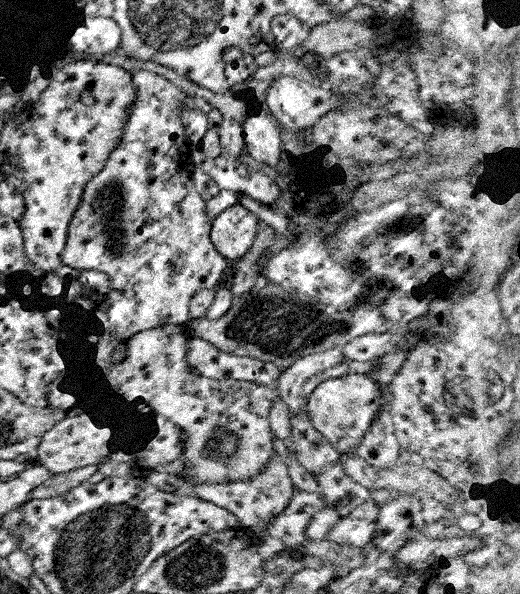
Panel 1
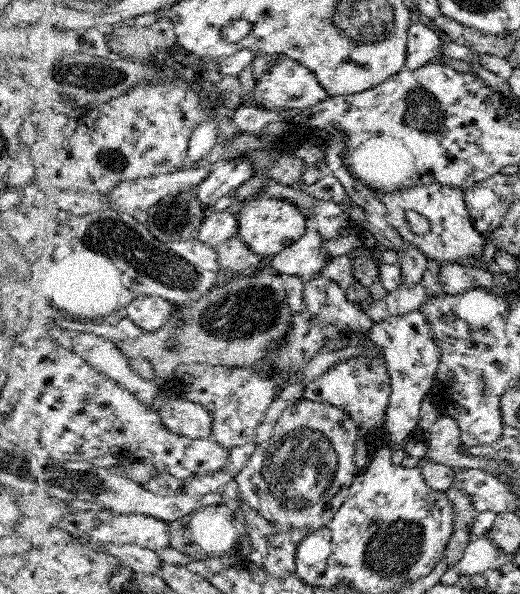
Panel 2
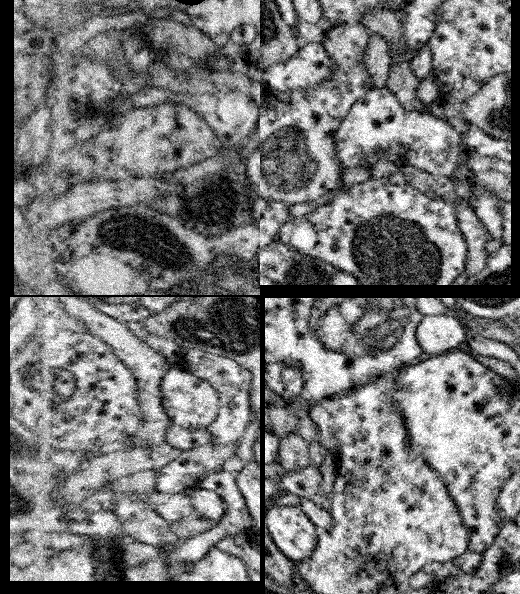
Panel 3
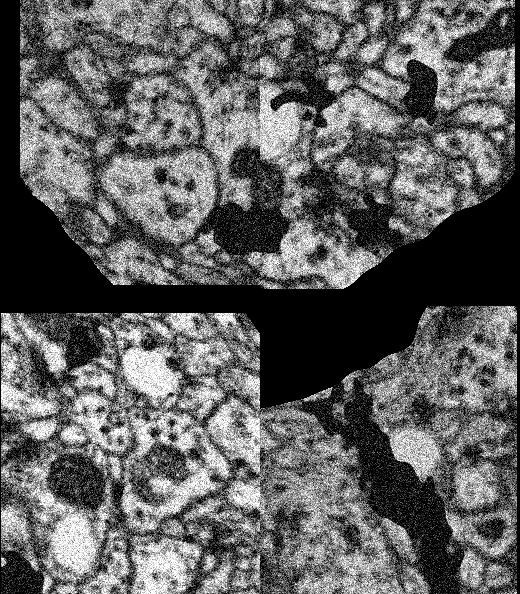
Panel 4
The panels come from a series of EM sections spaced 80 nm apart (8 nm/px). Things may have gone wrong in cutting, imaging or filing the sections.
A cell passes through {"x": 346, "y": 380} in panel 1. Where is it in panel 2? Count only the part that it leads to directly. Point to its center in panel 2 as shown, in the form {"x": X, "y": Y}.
{"x": 190, "y": 420}

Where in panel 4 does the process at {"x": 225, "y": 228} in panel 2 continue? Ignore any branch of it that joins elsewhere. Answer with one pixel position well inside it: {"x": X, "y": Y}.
{"x": 470, "y": 564}

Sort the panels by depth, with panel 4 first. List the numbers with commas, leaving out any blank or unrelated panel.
4, 2, 3, 1

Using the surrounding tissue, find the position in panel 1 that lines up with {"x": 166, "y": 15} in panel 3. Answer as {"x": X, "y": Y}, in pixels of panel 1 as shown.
{"x": 364, "y": 16}

